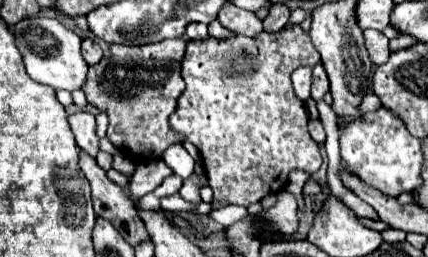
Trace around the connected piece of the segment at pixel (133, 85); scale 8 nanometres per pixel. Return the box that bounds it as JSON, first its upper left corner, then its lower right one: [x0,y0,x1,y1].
[81,35,189,159]

